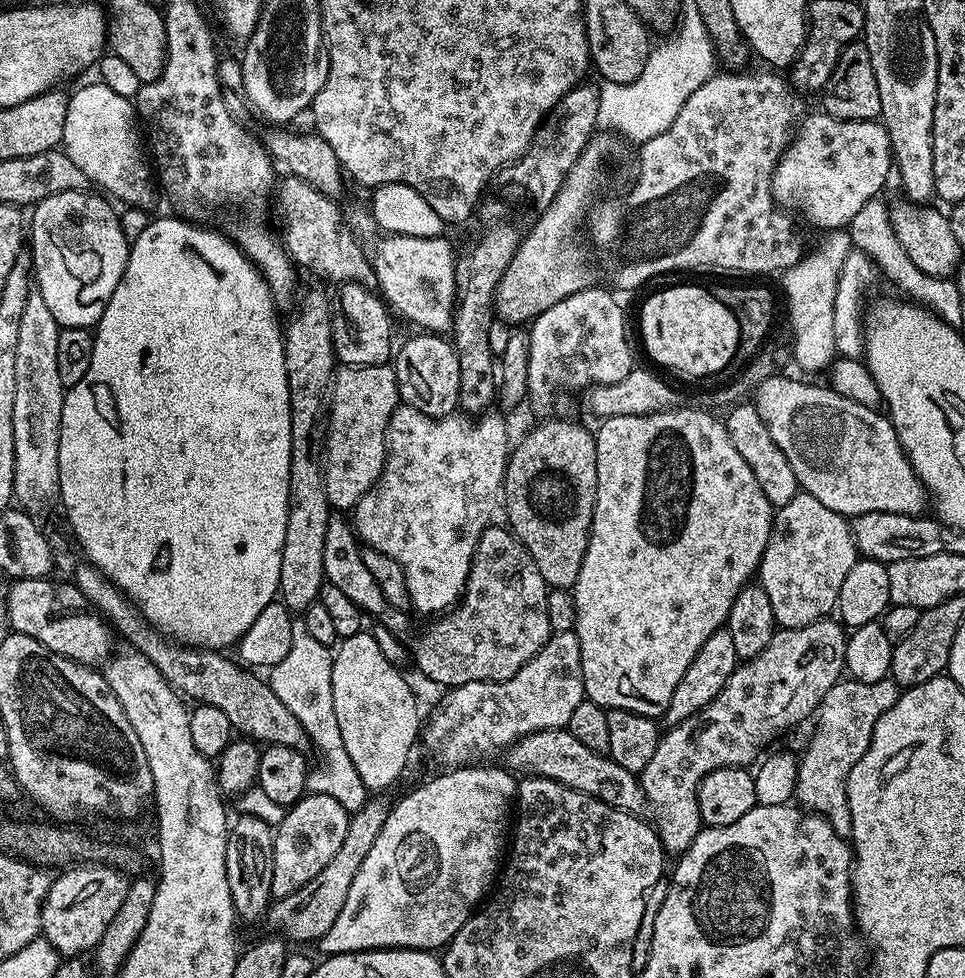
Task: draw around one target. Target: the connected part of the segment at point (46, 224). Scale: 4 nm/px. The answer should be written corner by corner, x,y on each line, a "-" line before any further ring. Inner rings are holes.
92,190
54,194
35,205
31,209
32,216
30,212
30,255
34,284
61,328
91,329
99,322
126,270
130,237
120,224
117,209
112,209
113,201
95,194
100,195

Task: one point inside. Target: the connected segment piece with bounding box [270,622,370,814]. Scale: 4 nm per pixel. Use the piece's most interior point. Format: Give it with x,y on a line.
302,678

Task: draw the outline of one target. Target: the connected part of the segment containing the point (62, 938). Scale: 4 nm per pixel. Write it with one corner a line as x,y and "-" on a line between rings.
99,862
91,866
72,866
61,872
64,873
53,879
44,899
40,930
43,939
48,940
61,957
76,958
84,954
80,952
91,953
106,934
122,902
126,901
130,880
117,868

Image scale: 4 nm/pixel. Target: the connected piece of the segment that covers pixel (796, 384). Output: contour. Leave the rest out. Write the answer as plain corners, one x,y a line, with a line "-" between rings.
777,374
766,378
766,382
762,382
762,386
758,386
754,393
758,414
770,430
774,446
786,454
786,462
790,462
790,470
794,470
797,485
818,498
822,506
830,506
830,510
845,518
871,512
921,515
925,511
924,500
926,504
924,484
912,469
904,447
898,442
898,434
891,420
873,405
851,401
836,393
831,386
823,386

